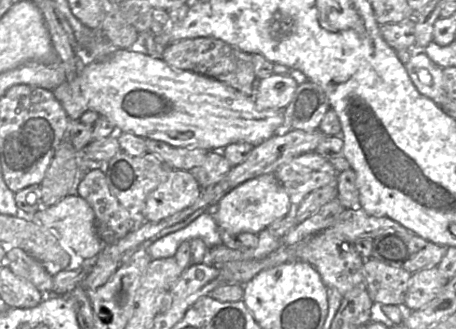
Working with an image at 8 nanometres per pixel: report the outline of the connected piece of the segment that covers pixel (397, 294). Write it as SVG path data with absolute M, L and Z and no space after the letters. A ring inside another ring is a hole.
M369 258L364 261L363 274L366 291L373 303L383 305L404 303L411 273Z

